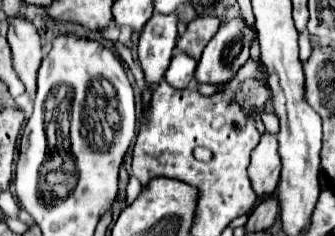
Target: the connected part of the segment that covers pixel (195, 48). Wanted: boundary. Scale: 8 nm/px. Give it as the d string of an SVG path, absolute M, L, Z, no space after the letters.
M198 16L188 24L186 32L178 38L178 48L184 54L192 56L194 60L200 60L204 46L218 32L218 26L220 26L220 20L216 16Z

